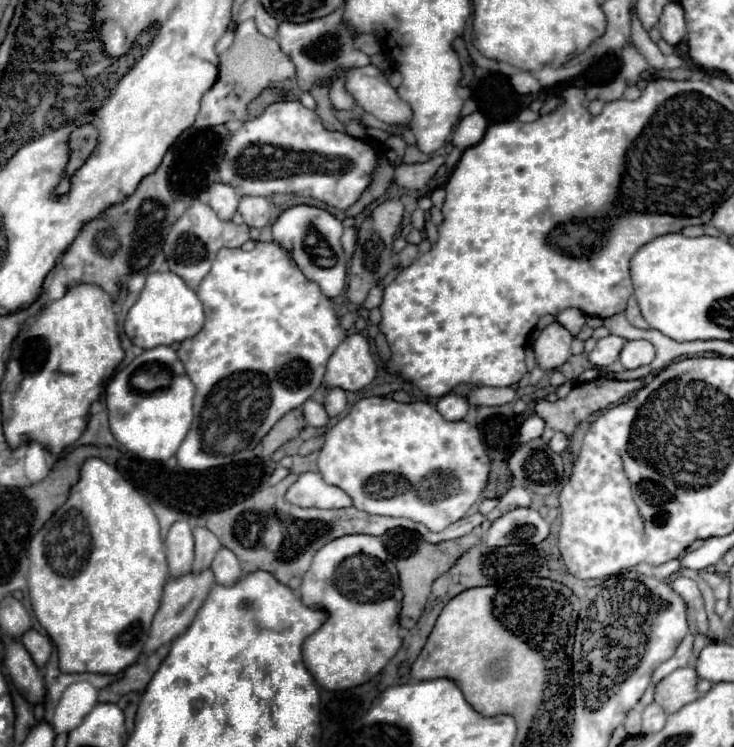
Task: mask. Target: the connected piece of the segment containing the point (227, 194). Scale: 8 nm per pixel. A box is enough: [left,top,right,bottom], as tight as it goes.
[207,182,239,220]

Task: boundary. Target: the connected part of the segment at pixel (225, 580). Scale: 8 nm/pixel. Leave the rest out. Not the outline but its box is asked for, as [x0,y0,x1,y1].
[211,548,243,586]

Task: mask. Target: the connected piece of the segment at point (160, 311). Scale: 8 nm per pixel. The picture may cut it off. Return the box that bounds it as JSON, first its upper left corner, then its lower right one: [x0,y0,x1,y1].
[125,272,203,350]

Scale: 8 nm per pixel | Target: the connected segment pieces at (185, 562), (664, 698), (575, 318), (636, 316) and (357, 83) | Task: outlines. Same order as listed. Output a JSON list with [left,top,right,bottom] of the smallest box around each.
[[165,522,193,578],[655,668,699,714],[555,308,585,336],[625,296,647,330],[345,66,411,126]]

